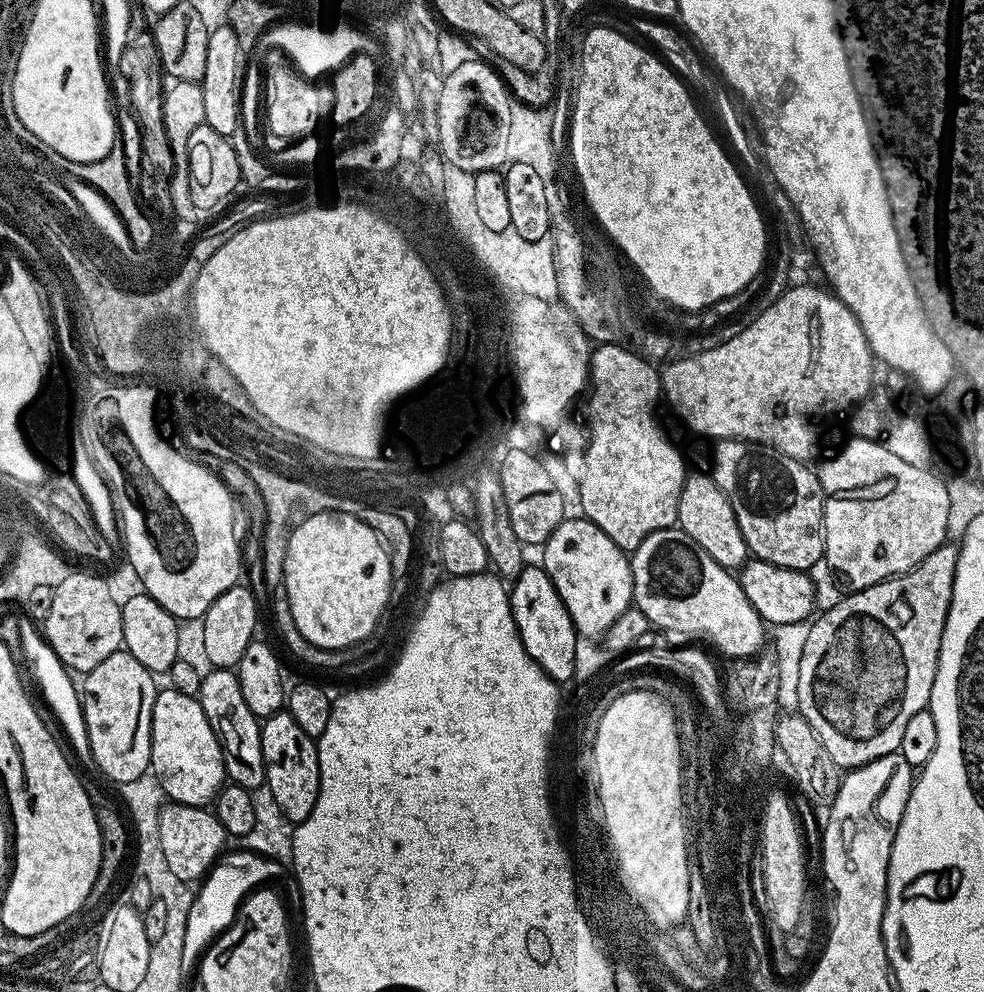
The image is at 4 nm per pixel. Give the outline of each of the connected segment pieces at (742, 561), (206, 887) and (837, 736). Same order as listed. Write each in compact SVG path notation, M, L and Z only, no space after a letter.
M707 471L696 472L693 476L691 473L685 479L676 518L679 528L687 536L694 538L694 542L698 542L698 546L706 550L706 554L710 554L710 558L714 558L714 562L718 562L723 568L739 570L748 563L750 553L746 538L742 536L732 504Z
M264 856L255 857L253 864L238 866L236 864L215 865L201 883L200 894L192 901L188 910L186 939L183 947L182 968L186 974L191 973L196 964L196 959L207 947L207 944L232 924L239 907L245 896L249 895L259 884L271 875L278 876L282 872L282 866L278 862L272 862Z
M945 542L938 546L920 565L903 572L901 576L892 576L889 580L878 582L869 588L858 588L849 591L849 596L844 596L833 608L828 608L820 617L817 615L810 623L810 636L806 641L805 650L802 652L801 670L798 681L798 702L800 703L799 715L813 728L814 734L821 739L826 746L827 753L836 763L840 770L851 770L860 768L864 764L874 762L891 752L900 751L902 733L906 730L906 722L914 718L914 714L925 711L929 707L932 698L932 687L934 686L934 674L940 657L940 643L946 626L946 618L952 601L954 590L954 574L958 566L959 547L955 543Z

